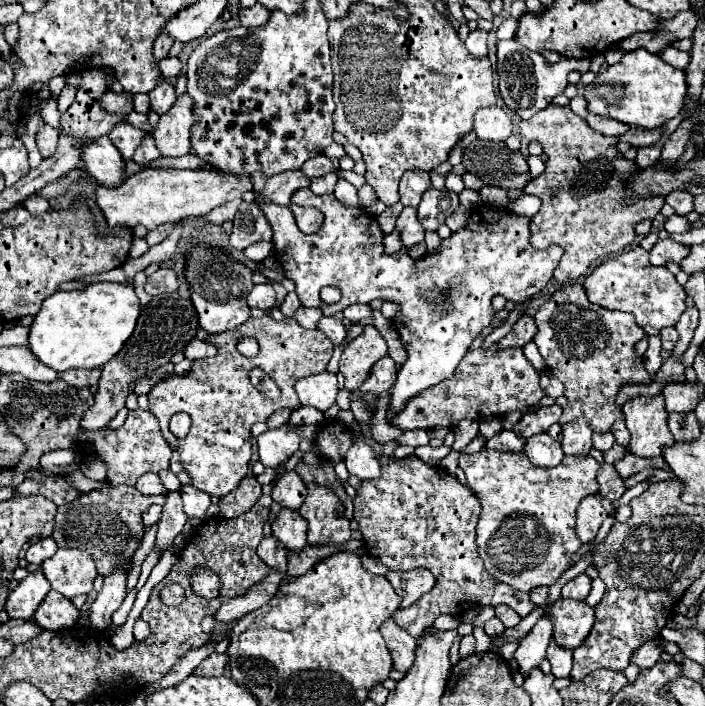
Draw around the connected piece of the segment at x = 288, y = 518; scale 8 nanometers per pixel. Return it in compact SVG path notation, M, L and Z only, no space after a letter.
M282 508L272 522L272 532L288 550L298 552L306 546L306 520L298 510Z

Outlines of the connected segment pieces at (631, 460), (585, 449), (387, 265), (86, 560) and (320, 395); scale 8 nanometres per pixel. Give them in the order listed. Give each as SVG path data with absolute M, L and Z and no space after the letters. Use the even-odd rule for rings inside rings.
M626 452L622 460L618 460L616 464L616 470L620 472L622 478L628 478L628 476L634 476L638 474L640 470L644 468L660 468L660 470L668 470L668 464L658 456L658 458L638 458L634 456L632 452Z
M578 418L574 422L562 424L562 450L572 456L588 456L592 448L592 428L586 418Z
M300 188L292 196L292 204L300 206L314 206L322 214L326 214L326 220L322 228L316 234L304 234L296 226L294 214L288 206L278 206L270 200L260 200L260 210L268 218L272 226L272 242L276 248L276 260L284 266L286 276L296 284L296 294L302 300L302 306L306 308L320 308L326 316L332 316L336 312L342 312L346 306L354 302L372 302L376 298L390 300L400 306L398 314L392 318L394 328L400 334L402 346L406 348L408 360L398 370L396 384L392 388L392 402L388 408L388 416L392 412L400 412L400 408L418 392L436 386L438 382L452 378L456 366L468 352L470 344L480 336L480 332L492 324L496 310L492 308L492 298L496 294L504 296L510 302L524 302L538 294L550 280L552 274L562 258L562 248L550 246L546 250L536 250L530 244L530 218L518 216L508 208L494 208L484 204L484 208L474 208L470 212L470 220L464 228L452 232L450 238L440 240L440 250L424 254L418 260L412 260L408 250L402 248L394 254L384 252L384 232L374 216L370 216L362 208L348 208L342 202L336 200L334 194L316 196L310 188ZM334 286L340 290L340 302L336 304L324 304L320 300L320 288Z
M60 548L52 558L42 562L42 572L54 590L68 598L88 594L98 576L92 556L84 550Z
M320 372L316 376L308 376L296 382L296 394L302 406L312 406L326 412L338 396L338 380L336 374Z

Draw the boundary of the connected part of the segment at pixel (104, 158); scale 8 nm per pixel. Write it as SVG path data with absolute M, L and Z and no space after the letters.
M108 136L96 140L96 144L88 144L82 162L100 186L118 188L126 180L126 160Z

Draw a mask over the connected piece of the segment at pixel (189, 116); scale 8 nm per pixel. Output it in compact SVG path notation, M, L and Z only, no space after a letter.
M180 94L174 106L160 116L160 122L154 130L156 148L162 156L184 156L190 152L190 130L196 124L194 100L186 94Z

